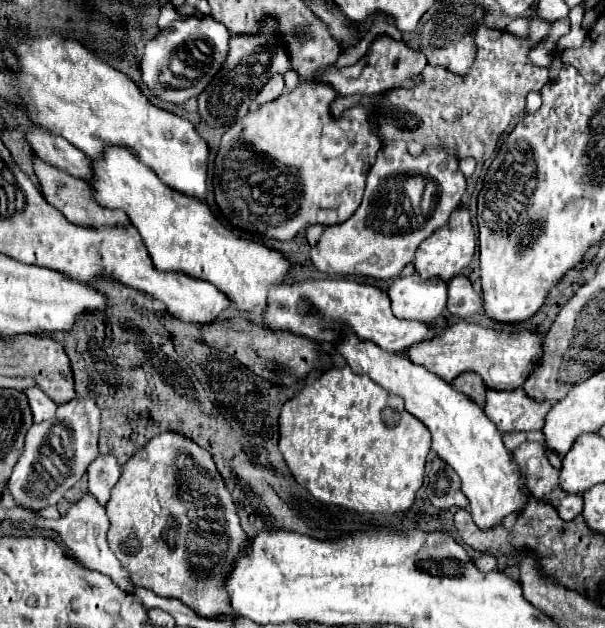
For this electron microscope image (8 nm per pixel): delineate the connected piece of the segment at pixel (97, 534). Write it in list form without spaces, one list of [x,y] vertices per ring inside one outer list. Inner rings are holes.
[[[85,495],[79,503],[75,503],[65,517],[53,521],[53,519],[31,519],[31,521],[23,521],[21,525],[17,525],[17,529],[21,531],[27,531],[27,529],[53,529],[61,535],[63,543],[73,551],[75,559],[85,565],[87,569],[93,569],[93,571],[99,571],[103,575],[107,575],[121,591],[125,593],[133,593],[135,591],[135,583],[131,579],[131,575],[127,573],[127,569],[119,563],[119,559],[113,555],[113,551],[109,549],[109,543],[107,543],[107,529],[109,529],[109,521],[107,521],[107,515],[105,515],[105,509],[99,507],[99,503],[95,503],[95,499],[91,499],[91,495]]]

